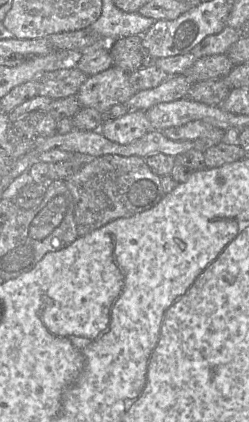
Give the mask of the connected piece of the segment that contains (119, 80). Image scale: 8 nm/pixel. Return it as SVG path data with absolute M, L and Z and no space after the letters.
M112 66L89 76L75 96L82 108L104 112L115 105L125 104L136 92L130 83L129 73Z

